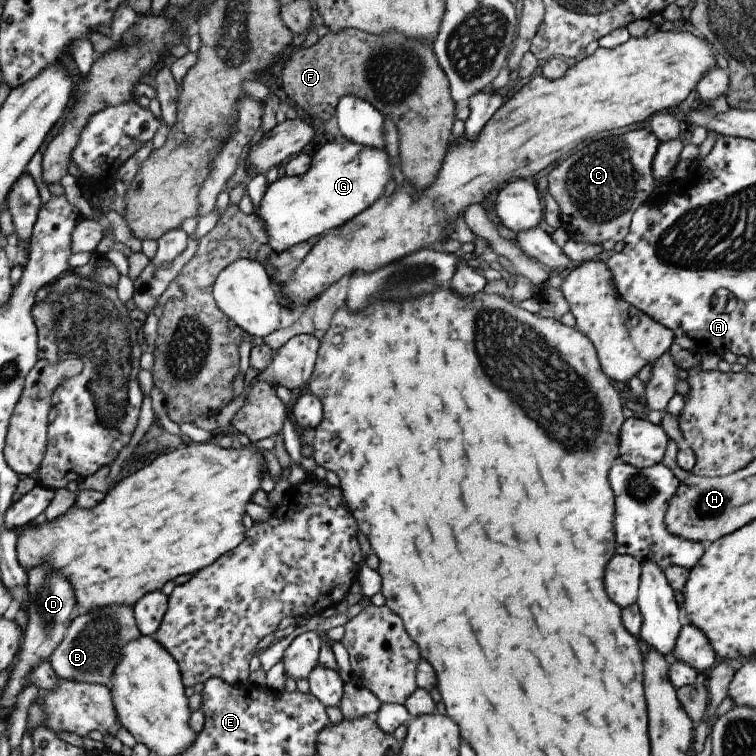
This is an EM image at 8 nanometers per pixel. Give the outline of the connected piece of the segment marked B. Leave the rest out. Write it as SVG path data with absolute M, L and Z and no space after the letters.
M110 605L74 615L66 636L51 652L49 663L60 679L107 685L111 682L121 650L132 639L141 636L132 607Z

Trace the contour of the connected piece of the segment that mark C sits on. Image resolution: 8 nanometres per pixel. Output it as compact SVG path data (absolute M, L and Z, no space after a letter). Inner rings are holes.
M650 127L630 130L624 134L609 136L586 144L581 150L560 162L548 175L548 190L559 205L561 226L570 238L583 243L602 245L605 240L625 240L634 211L649 200L650 194L658 185L652 176L652 161L660 144Z

